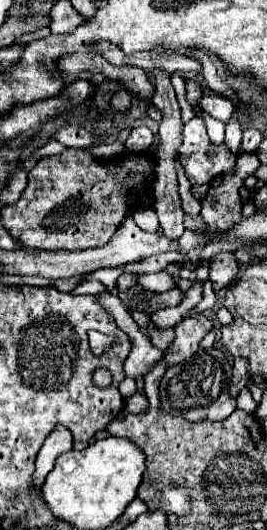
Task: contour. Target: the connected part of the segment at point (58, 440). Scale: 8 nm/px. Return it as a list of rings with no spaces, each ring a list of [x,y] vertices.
[[[58,424],[50,434],[48,438],[44,440],[40,452],[38,452],[38,458],[36,458],[36,472],[34,472],[34,486],[40,488],[46,474],[52,470],[54,466],[54,460],[62,454],[62,452],[68,452],[72,450],[72,432]]]

